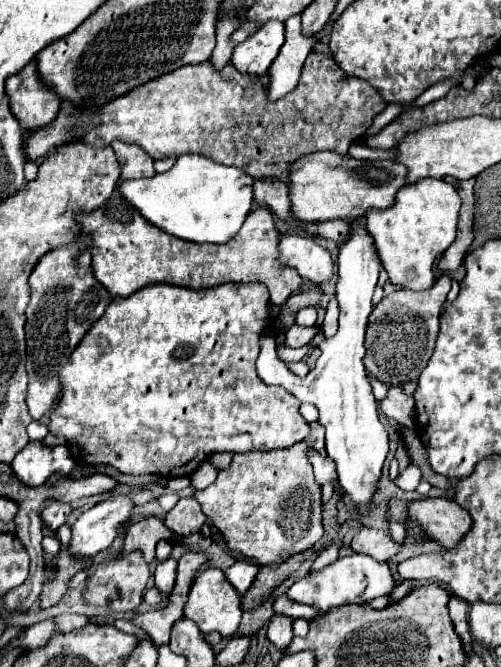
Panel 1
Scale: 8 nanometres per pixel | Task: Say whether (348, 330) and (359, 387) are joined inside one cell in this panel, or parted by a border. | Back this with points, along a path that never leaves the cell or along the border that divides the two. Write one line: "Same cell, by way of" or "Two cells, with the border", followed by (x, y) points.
Same cell, by way of (349, 359)

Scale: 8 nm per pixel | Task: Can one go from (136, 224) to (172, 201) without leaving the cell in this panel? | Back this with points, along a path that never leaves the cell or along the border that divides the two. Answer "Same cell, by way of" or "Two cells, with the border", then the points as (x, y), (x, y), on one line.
Two cells, with the border (116, 191), (119, 191), (119, 194), (131, 206), (134, 206), (147, 222), (164, 230), (167, 234), (176, 236), (184, 241), (207, 244)

